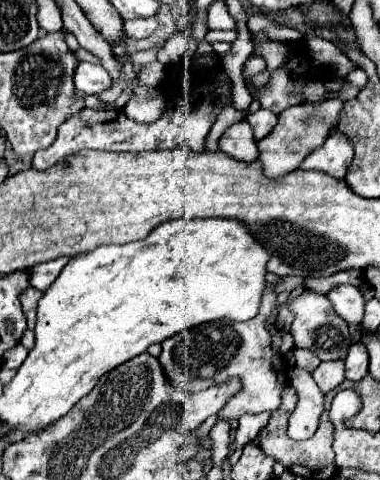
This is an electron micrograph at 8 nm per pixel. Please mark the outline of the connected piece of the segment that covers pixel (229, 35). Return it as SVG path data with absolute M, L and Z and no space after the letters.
M209 30L205 36L205 40L213 44L214 42L233 42L237 38L235 30Z

